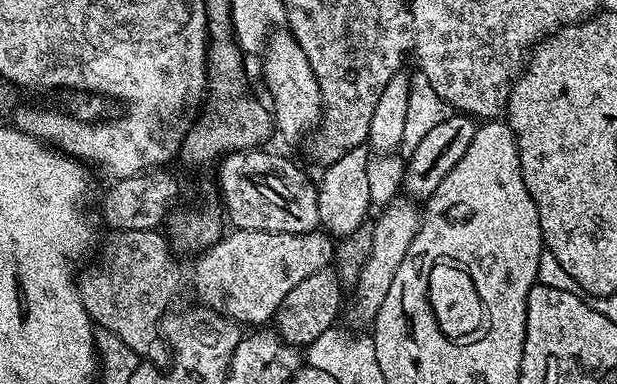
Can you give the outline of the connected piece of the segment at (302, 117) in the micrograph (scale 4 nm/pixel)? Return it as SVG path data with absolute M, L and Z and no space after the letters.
M275 30L273 35L267 40L262 59L262 79L266 82L266 87L270 90L270 99L274 102L272 106L272 118L280 136L287 135L294 139L297 135L305 136L317 128L322 118L322 98L320 97L320 85L316 85L316 75L312 73L312 65L308 65L308 57L304 57L304 49L295 41L289 32Z

